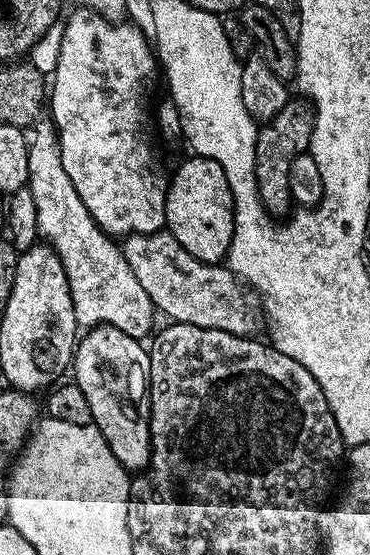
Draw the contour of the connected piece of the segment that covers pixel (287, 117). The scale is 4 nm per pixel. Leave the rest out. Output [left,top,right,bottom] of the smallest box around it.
[255,100,315,219]

